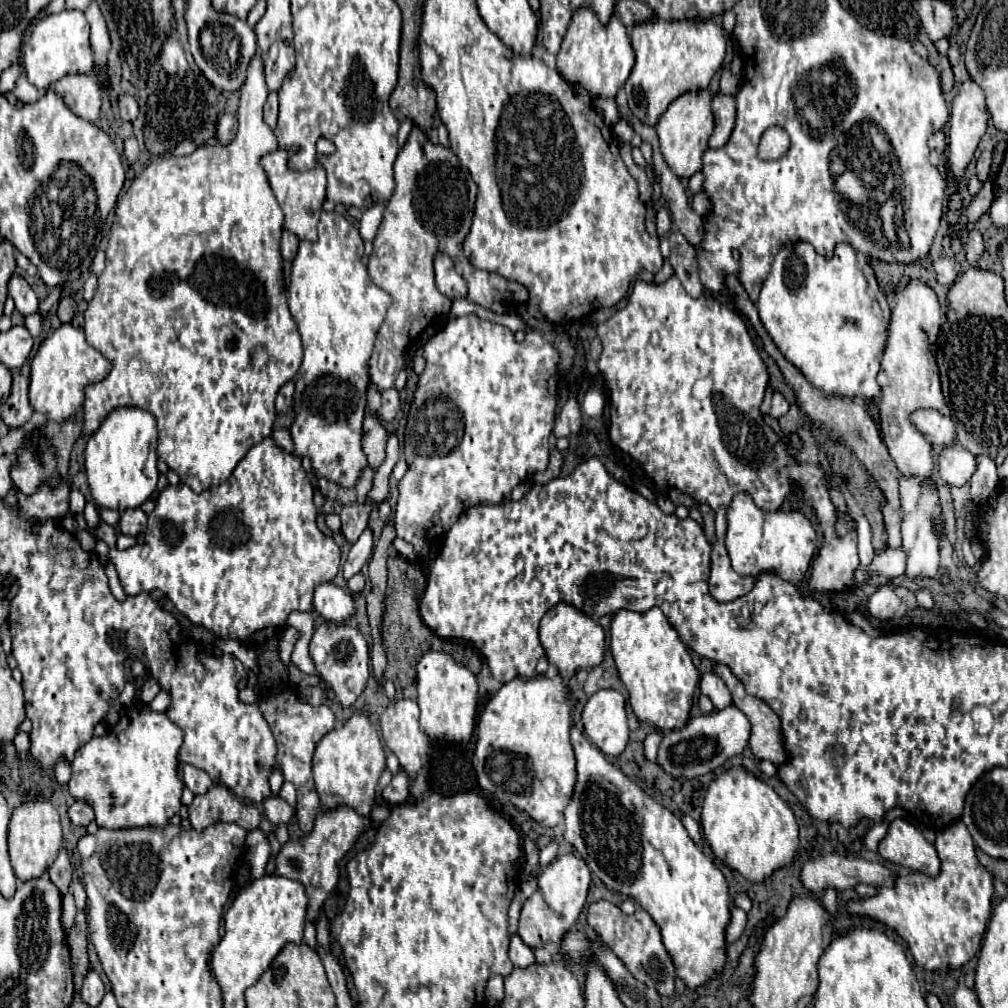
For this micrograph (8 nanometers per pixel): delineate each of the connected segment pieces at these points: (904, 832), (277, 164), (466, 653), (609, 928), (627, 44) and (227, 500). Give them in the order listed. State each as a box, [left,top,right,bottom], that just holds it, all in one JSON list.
[[879,819,941,877],[261,149,325,241],[381,553,481,691],[587,901,675,995],[557,7,635,97],[97,437,339,643]]

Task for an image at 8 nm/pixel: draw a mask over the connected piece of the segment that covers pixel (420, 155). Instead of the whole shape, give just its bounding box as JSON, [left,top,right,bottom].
[367,127,529,393]

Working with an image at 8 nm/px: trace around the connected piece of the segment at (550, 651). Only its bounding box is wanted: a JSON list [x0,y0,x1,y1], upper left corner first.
[539,603,605,679]

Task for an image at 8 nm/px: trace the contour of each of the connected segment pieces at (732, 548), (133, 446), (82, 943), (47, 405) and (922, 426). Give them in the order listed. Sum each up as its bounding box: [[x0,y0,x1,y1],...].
[[727,493,819,587],[85,407,157,509],[67,911,89,991],[29,323,111,423],[911,409,957,447]]

